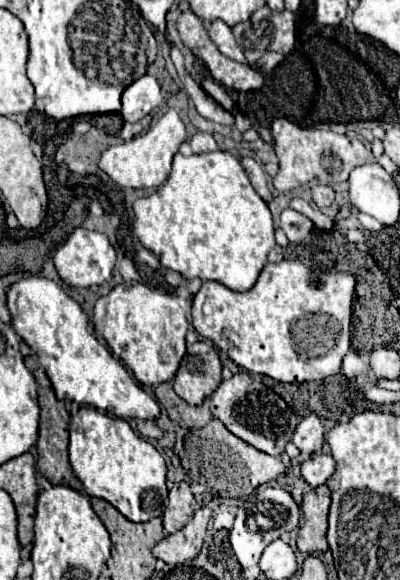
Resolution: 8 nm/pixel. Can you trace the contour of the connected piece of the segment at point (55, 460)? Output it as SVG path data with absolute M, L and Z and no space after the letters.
M28 356L26 366L32 370L32 374L34 374L36 382L38 382L38 400L40 400L40 408L42 408L42 412L40 412L40 438L36 442L36 450L38 450L36 466L40 470L40 474L44 474L52 484L64 484L64 486L70 486L70 488L74 488L78 492L84 492L82 482L76 478L76 474L72 472L72 466L68 462L70 414L65 408L65 402L54 396L52 384L50 384L44 368L36 362L36 356Z

